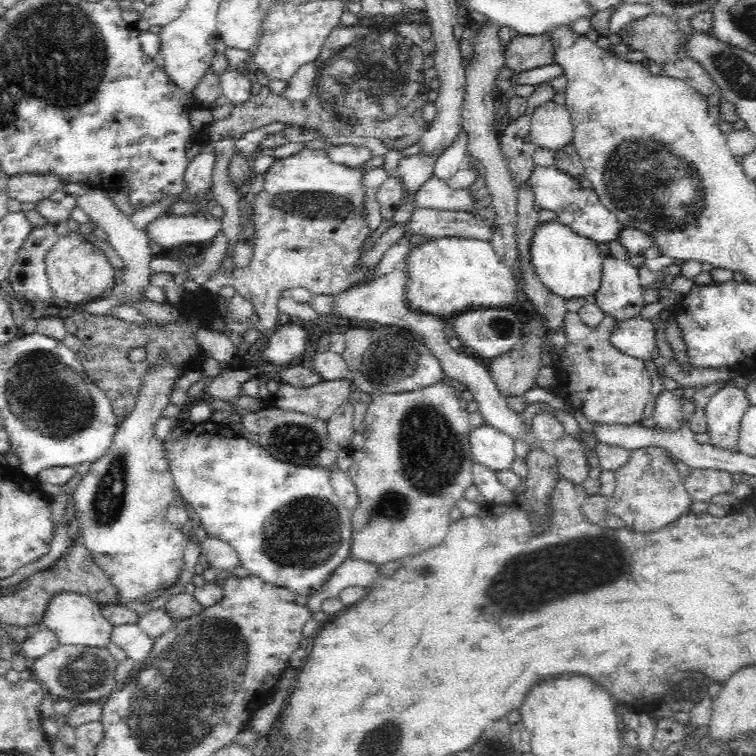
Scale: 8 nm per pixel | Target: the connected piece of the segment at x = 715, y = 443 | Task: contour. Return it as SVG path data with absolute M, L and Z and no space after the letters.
M724 387L711 396L705 407L705 433L712 447L732 454L739 452L739 429L746 408L748 401L738 387Z

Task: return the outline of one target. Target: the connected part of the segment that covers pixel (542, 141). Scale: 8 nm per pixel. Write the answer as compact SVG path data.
M550 101L532 113L529 140L538 150L558 154L573 144L574 129L568 109Z

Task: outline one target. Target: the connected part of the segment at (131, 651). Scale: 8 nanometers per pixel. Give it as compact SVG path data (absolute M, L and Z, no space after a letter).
M127 624L120 627L114 627L112 641L125 651L127 657L135 661L136 666L148 659L152 648L154 648L154 639L152 636L144 633L137 624Z

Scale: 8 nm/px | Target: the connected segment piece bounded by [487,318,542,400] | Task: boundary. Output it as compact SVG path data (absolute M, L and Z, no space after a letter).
M532 318L524 325L522 340L512 350L488 361L488 374L500 397L508 400L524 396L530 388L538 386L536 378L542 366L541 335L540 321Z

